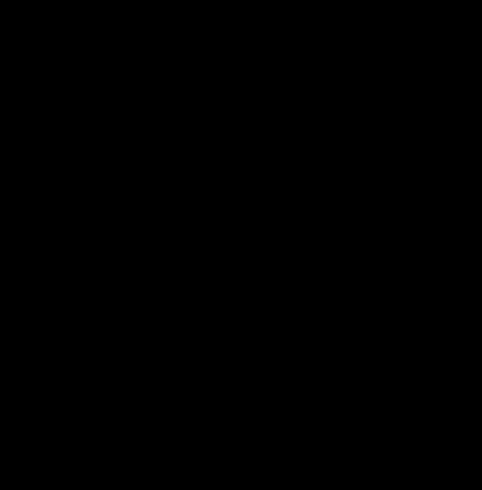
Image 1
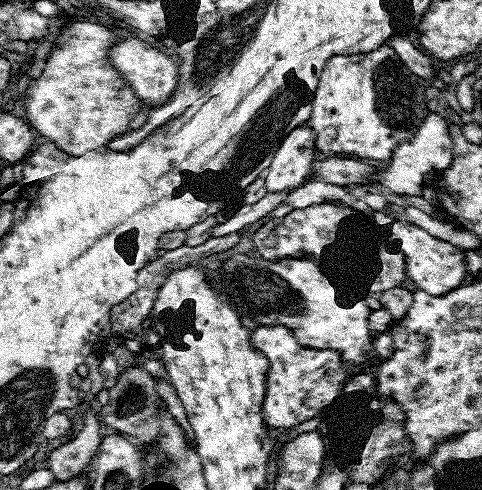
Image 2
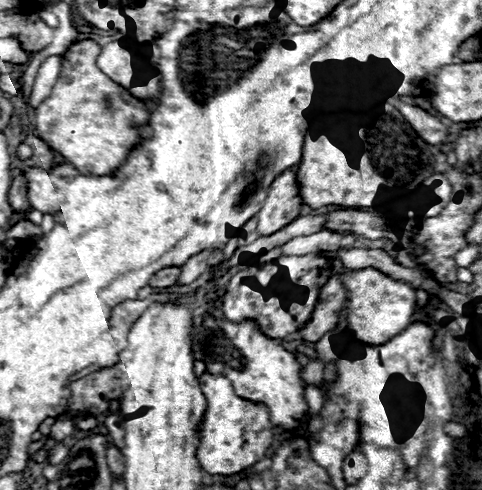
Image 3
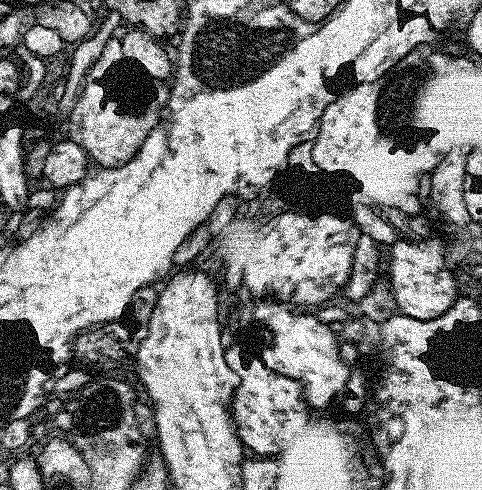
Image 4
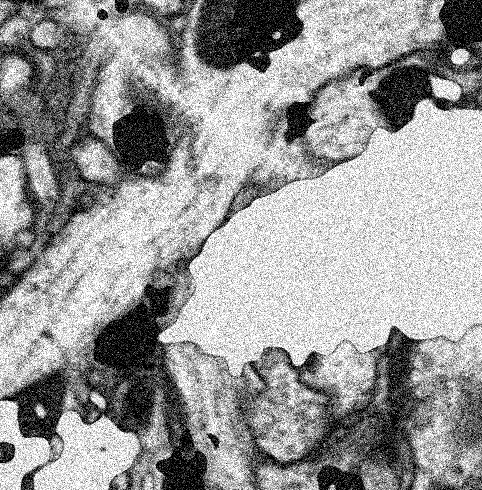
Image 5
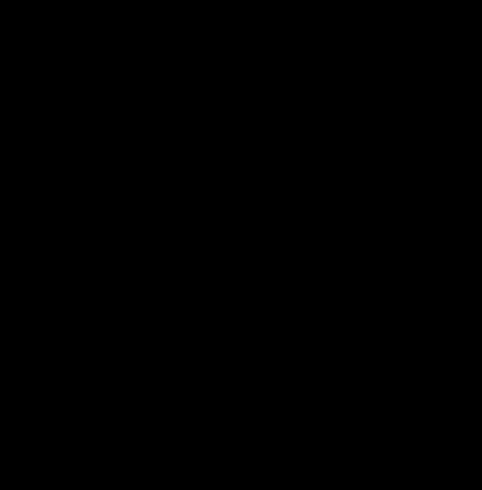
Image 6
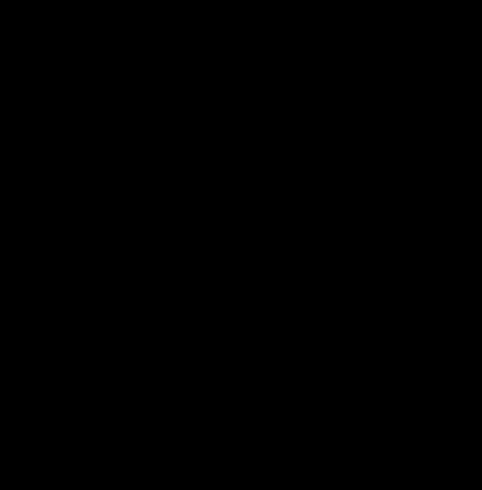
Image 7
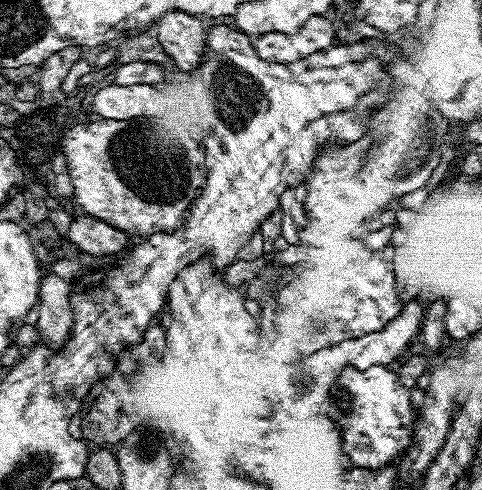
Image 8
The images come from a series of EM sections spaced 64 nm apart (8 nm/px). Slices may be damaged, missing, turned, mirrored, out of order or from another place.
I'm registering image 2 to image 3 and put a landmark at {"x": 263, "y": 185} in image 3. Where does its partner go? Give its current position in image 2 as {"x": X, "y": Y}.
{"x": 269, "y": 142}

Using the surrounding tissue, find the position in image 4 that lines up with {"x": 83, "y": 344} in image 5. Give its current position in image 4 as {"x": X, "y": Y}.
{"x": 52, "y": 337}

